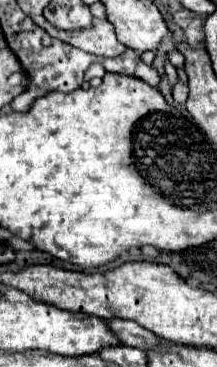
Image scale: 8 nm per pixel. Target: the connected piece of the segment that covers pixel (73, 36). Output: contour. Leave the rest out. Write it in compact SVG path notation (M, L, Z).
M94 18L92 28L74 30L74 32L58 30L48 20L42 22L42 28L50 36L56 36L56 38L60 38L60 40L64 40L64 42L68 42L68 44L84 50L84 52L96 54L96 56L120 56L126 50L126 46L116 40L114 26L108 20Z

